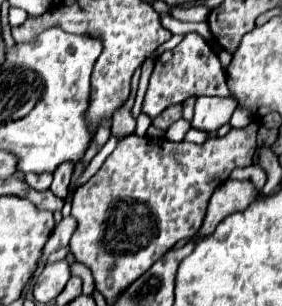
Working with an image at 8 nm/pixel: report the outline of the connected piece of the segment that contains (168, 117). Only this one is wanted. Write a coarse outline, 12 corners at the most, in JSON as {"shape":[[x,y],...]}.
{"shape":[[181,104],[165,108],[153,126],[167,130],[181,118]]}

